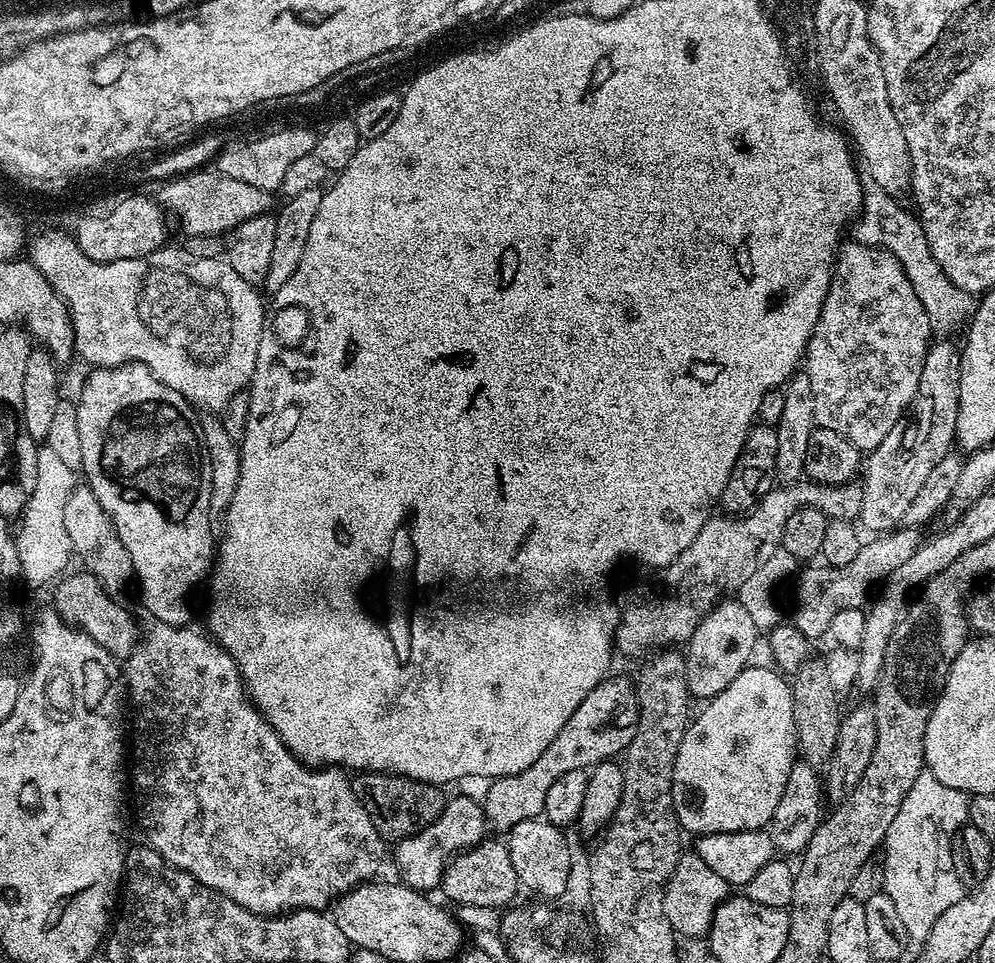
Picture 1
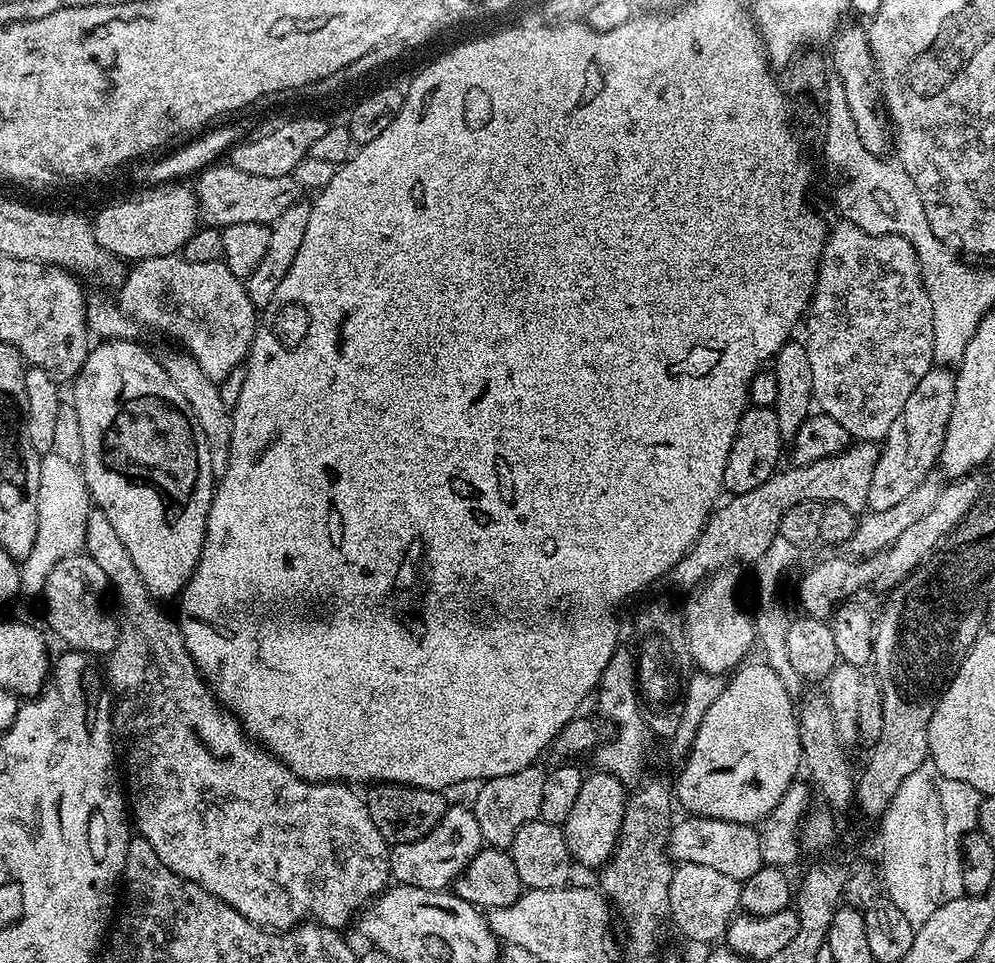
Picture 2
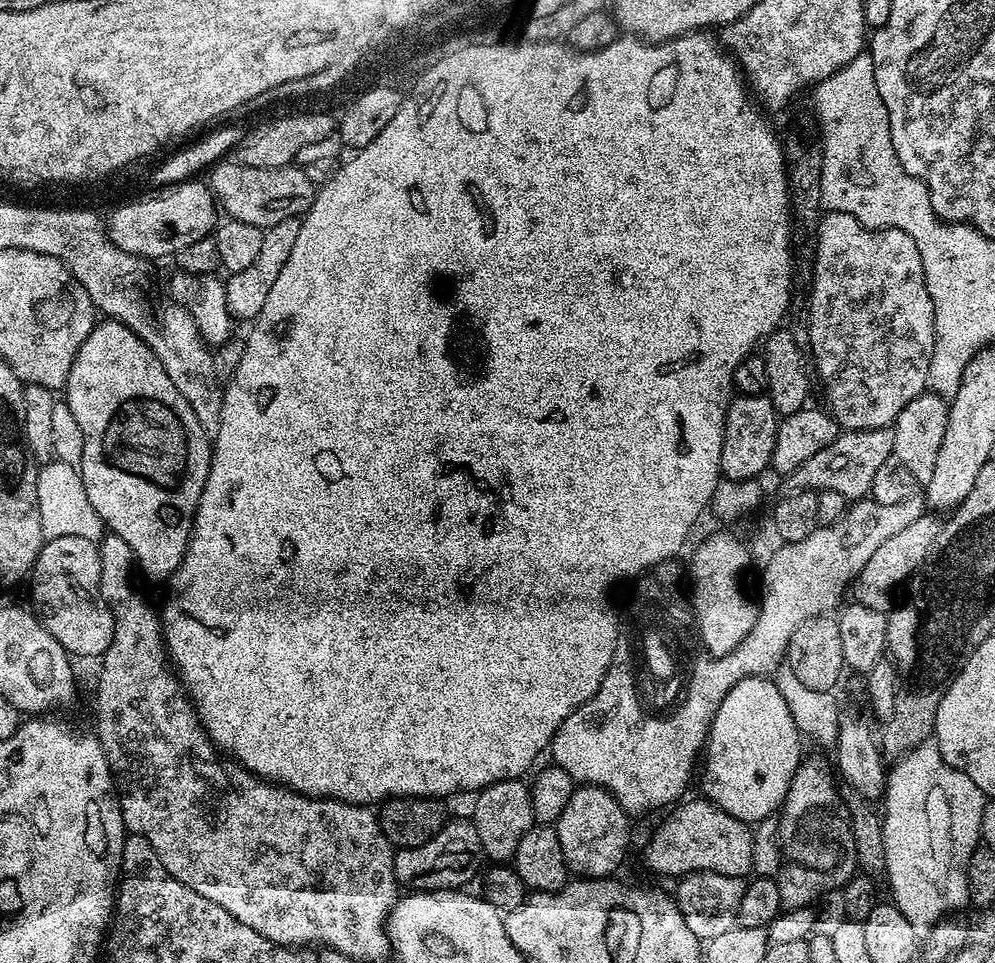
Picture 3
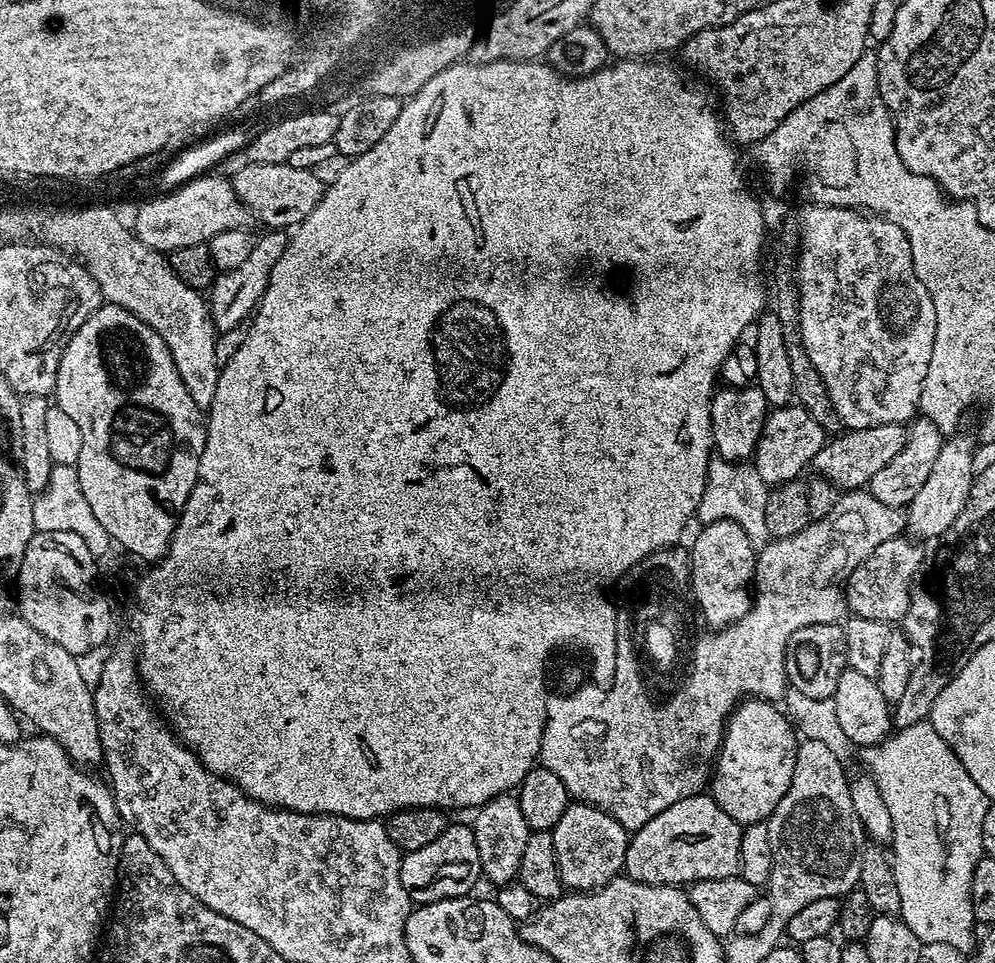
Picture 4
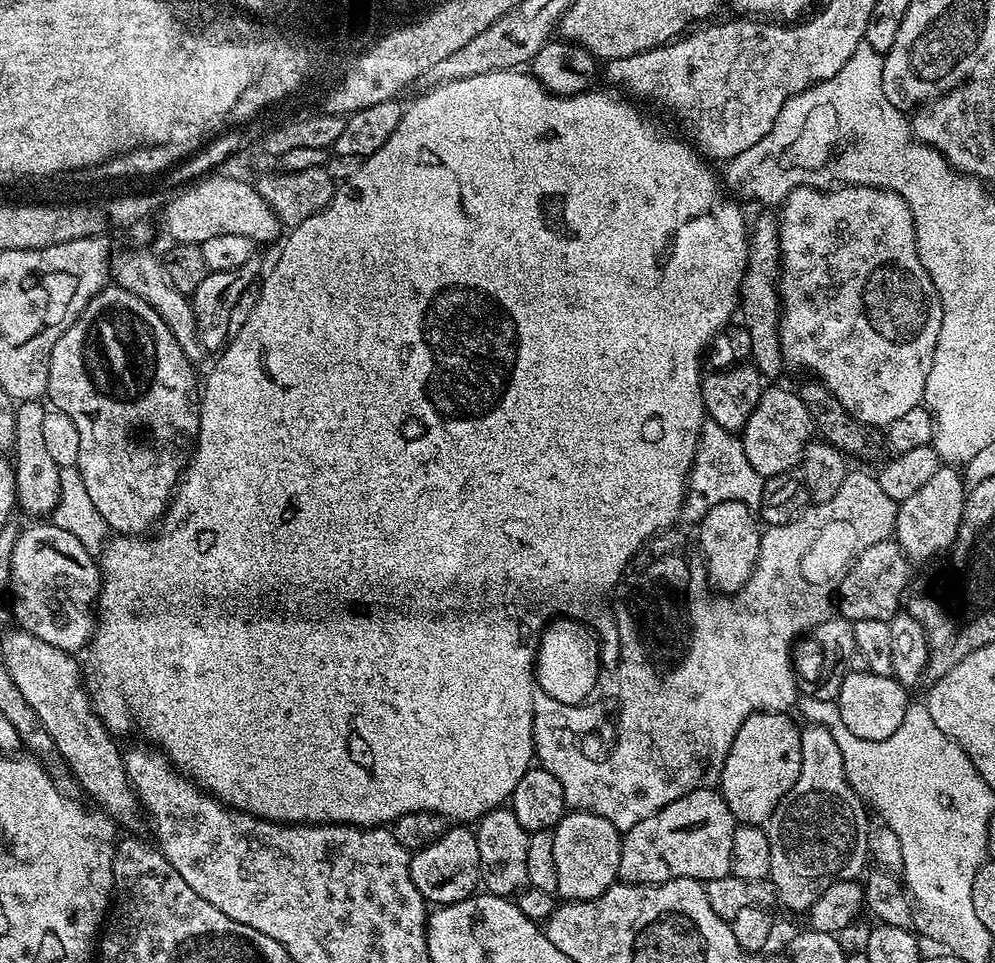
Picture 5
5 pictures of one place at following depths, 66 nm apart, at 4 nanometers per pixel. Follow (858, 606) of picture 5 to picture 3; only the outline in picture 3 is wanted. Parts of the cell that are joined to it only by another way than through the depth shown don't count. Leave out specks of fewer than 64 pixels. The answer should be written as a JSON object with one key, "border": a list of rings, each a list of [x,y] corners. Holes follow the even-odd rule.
{"border":[[[925,514],[914,518],[906,530],[901,530],[899,534],[894,534],[894,538],[886,538],[874,554],[870,554],[870,562],[862,566],[862,570],[856,575],[854,589],[856,588],[855,603],[862,606],[870,606],[870,610],[878,610],[887,613],[893,607],[892,595],[896,591],[901,591],[902,585],[923,565],[924,559],[932,552],[934,542],[938,538],[942,524],[936,521],[932,514]]]}

